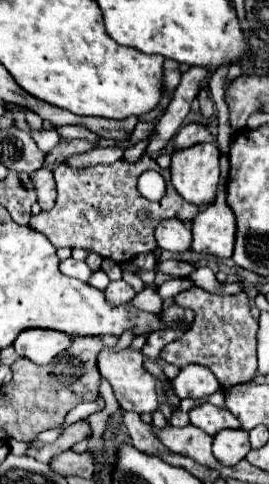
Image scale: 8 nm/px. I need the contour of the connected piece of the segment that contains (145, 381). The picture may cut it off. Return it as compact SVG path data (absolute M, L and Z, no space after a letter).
M105 347L97 357L97 367L103 379L107 379L115 391L115 397L125 411L135 411L139 415L153 413L157 409L157 395L155 395L155 379L143 369L143 351L141 349L123 349L115 351L113 347Z

